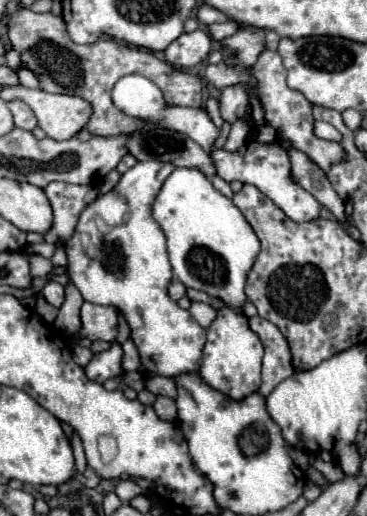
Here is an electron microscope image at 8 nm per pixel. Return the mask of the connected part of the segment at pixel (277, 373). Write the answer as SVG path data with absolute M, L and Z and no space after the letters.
M260 316L250 318L250 328L260 336L262 346L264 346L262 384L260 384L258 392L262 396L268 396L282 380L286 380L290 374L294 374L288 342L272 322L268 322Z

